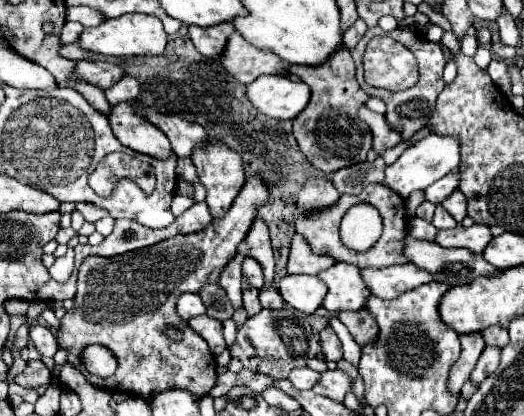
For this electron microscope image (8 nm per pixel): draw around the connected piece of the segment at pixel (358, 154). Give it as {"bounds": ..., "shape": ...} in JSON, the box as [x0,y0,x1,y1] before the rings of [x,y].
{"bounds":[289,48,373,174],"shape":[[[343,48],[335,52],[321,66],[291,66],[289,70],[311,88],[311,100],[307,108],[293,120],[293,136],[305,158],[323,174],[331,174],[351,164],[365,162],[373,140],[371,130],[359,118],[357,110],[365,106],[367,94],[355,78],[355,64],[349,50]]]}

